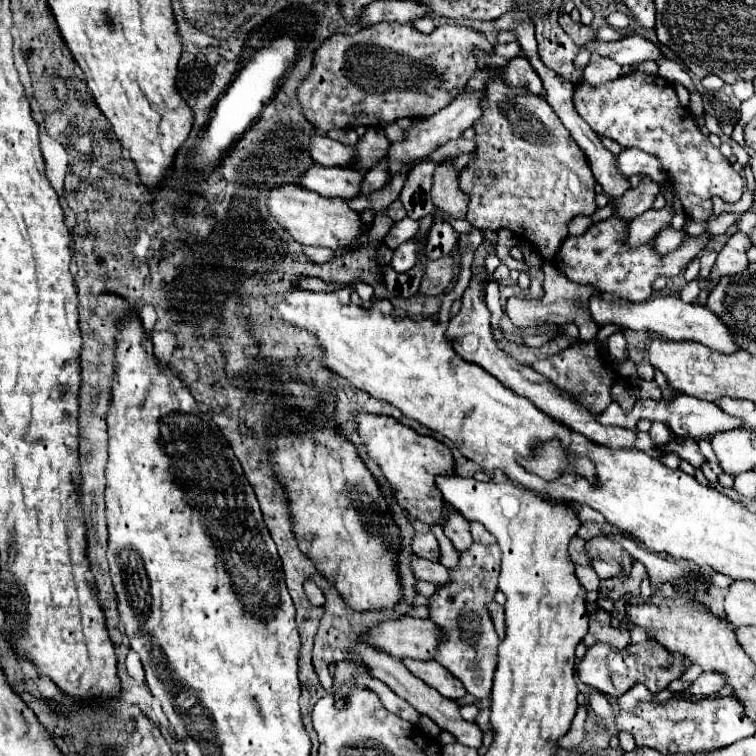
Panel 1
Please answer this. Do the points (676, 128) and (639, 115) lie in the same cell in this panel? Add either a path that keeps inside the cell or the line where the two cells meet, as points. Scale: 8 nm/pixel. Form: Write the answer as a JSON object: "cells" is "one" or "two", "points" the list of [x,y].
{"cells":"one","points":[[657,122]]}

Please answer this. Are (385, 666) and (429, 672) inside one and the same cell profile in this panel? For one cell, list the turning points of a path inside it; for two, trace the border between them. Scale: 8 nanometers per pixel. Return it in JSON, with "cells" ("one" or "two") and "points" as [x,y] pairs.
{"cells":"two","points":[[401,660],[401,663],[415,677],[424,681],[429,687],[439,691],[443,697],[459,702]]}

